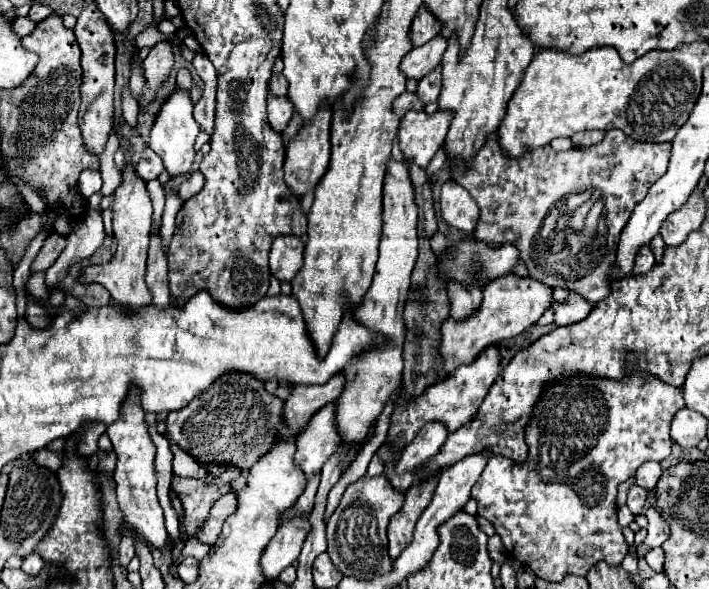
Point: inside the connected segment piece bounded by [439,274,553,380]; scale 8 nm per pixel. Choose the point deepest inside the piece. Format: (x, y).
(510, 304)

